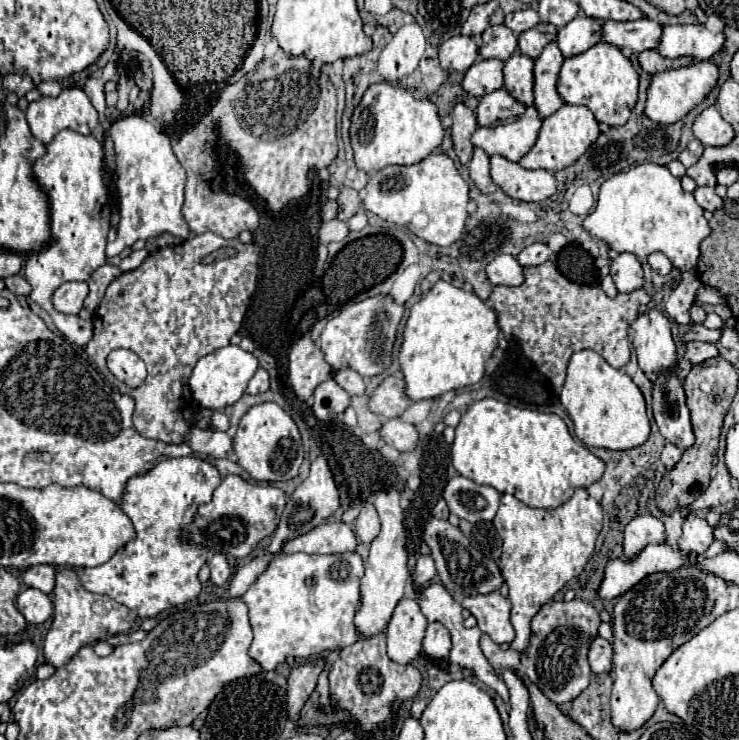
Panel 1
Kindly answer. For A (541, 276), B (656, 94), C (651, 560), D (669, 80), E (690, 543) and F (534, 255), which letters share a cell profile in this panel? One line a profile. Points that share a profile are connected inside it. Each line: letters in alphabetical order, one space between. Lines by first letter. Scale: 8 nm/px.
A
B D
C
E
F

